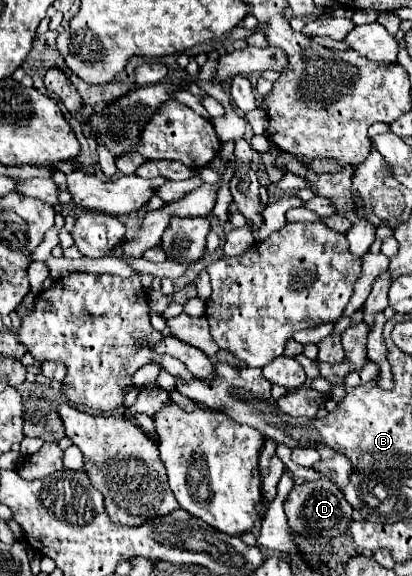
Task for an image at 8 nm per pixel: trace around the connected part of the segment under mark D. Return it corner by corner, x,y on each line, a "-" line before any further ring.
330,480
306,482
294,486
284,502
284,512
288,516
290,528
306,538
326,538
326,540
336,538
344,534
352,522
352,506
346,502
342,490

